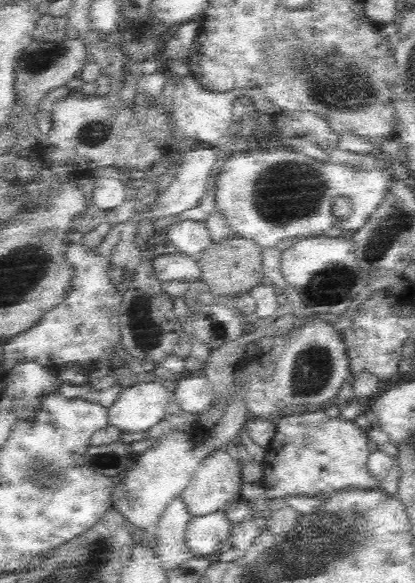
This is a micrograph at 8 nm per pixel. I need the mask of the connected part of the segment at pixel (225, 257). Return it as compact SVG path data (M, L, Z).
M231 236L229 240L225 240L221 244L211 244L207 250L203 250L199 266L201 266L201 282L207 284L209 294L213 294L217 298L217 302L221 302L221 300L231 302L233 296L247 294L265 280L263 248L253 240L245 240L245 238L237 238L237 236Z

